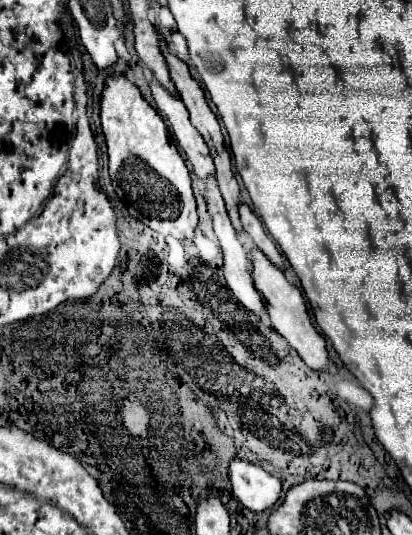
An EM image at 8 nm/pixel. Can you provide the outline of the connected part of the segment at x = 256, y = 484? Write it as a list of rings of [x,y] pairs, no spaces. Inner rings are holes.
[[[234,458],[230,462],[230,482],[232,494],[252,512],[276,508],[280,502],[282,482],[262,466]]]

